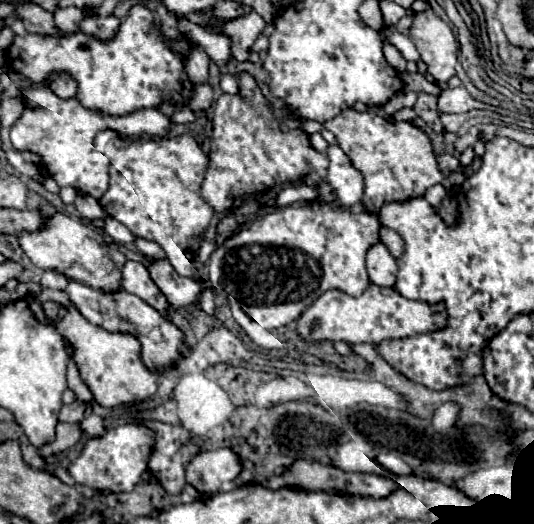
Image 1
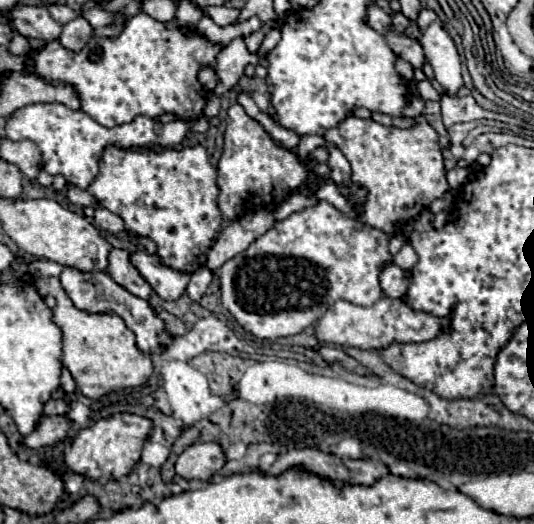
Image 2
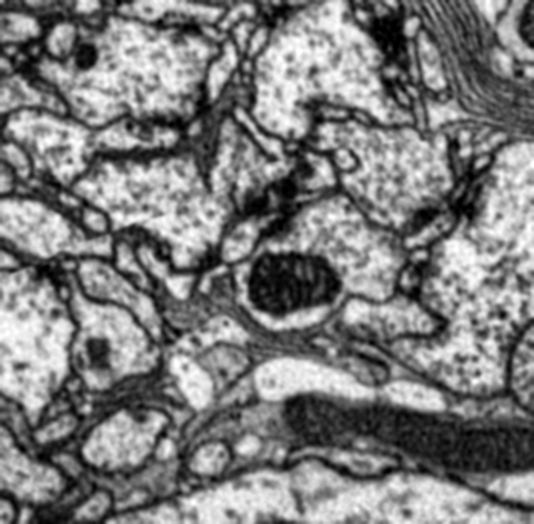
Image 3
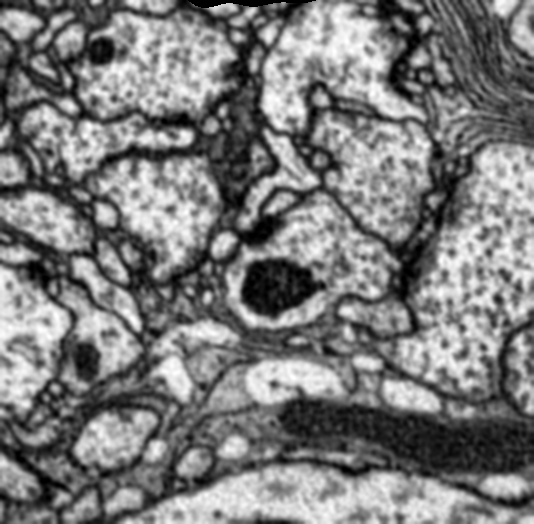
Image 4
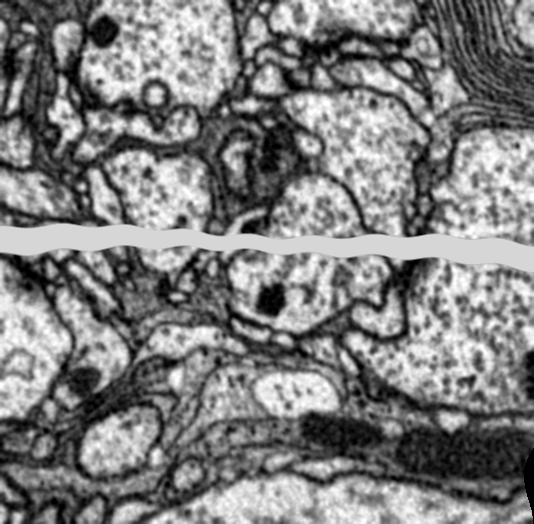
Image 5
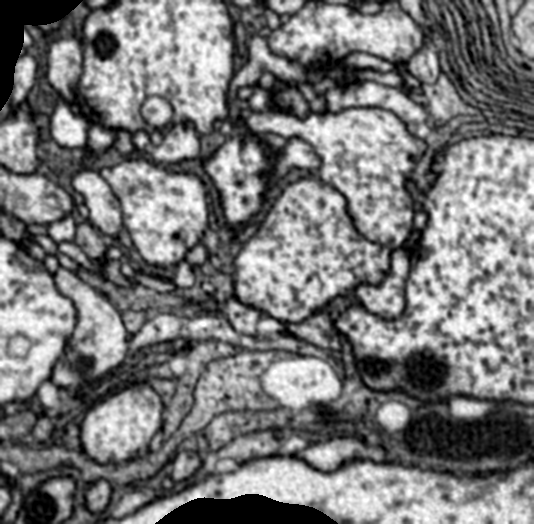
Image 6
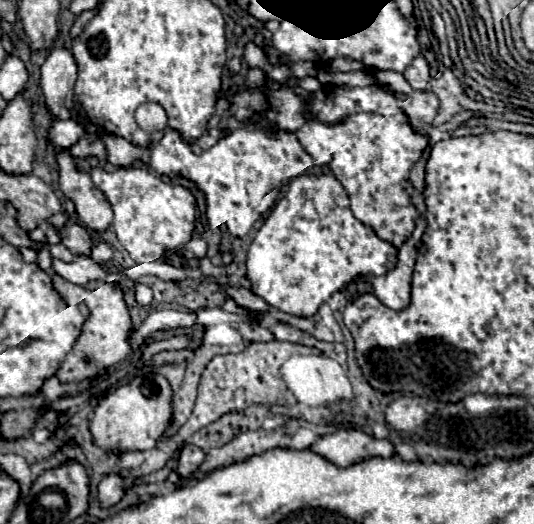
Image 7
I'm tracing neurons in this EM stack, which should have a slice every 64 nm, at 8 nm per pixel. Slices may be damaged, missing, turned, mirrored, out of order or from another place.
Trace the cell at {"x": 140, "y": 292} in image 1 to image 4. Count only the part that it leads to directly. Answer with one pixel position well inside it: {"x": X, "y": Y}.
{"x": 108, "y": 258}

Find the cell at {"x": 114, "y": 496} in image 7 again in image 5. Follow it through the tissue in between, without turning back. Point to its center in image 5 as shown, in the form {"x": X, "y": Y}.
{"x": 91, "y": 516}

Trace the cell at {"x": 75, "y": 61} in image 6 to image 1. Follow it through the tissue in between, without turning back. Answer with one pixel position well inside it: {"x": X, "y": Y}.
{"x": 68, "y": 18}

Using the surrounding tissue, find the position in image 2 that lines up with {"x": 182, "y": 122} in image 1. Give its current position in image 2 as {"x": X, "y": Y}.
{"x": 191, "y": 131}

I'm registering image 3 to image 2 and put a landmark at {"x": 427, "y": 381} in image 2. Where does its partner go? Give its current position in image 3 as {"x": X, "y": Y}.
{"x": 439, "y": 378}

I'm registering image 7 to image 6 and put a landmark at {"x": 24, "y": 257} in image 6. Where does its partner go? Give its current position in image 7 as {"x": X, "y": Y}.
{"x": 17, "y": 262}

